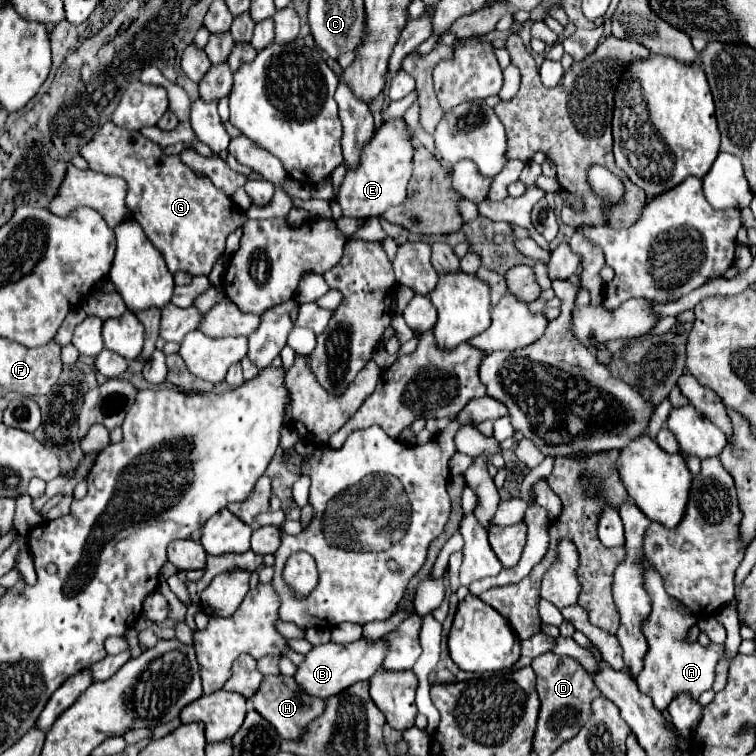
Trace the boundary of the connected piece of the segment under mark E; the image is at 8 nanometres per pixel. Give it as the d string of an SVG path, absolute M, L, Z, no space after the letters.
M403 120L385 122L373 136L371 144L363 150L363 164L355 172L347 172L341 184L337 202L345 216L371 218L381 216L385 210L399 206L405 200L407 182L411 178L411 156L413 146Z

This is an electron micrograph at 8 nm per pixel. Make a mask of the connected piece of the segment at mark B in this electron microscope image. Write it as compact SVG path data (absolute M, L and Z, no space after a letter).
M365 636L351 644L327 644L327 646L321 644L321 646L315 646L305 656L305 662L297 666L295 680L299 682L303 692L311 696L323 696L323 700L327 700L329 696L339 694L341 690L349 688L355 682L369 680L383 666L387 650L389 650L389 644L385 638L379 638L373 642Z

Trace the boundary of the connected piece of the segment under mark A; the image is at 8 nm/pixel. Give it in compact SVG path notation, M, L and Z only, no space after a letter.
M645 560L645 584L647 592L653 600L653 610L649 618L643 620L641 632L647 640L647 654L643 660L643 668L639 676L635 678L639 692L647 694L653 700L653 706L663 712L679 694L691 694L693 700L697 700L705 690L711 690L715 680L715 668L719 660L725 656L725 644L709 644L701 646L699 642L689 642L687 634L693 624L697 624L697 616L683 606L679 600L667 596L663 590L663 580L657 576L657 572L649 566Z

